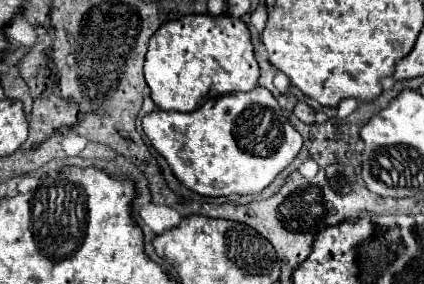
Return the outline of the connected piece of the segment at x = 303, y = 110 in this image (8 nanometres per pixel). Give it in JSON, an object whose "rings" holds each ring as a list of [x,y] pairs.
{"rings":[[[300,101],[296,107],[294,107],[294,115],[296,115],[296,117],[302,121],[302,123],[308,123],[308,125],[312,125],[312,123],[316,121],[316,119],[314,119],[314,117],[316,117],[314,109],[312,109],[310,105],[302,103],[302,101]]]}

